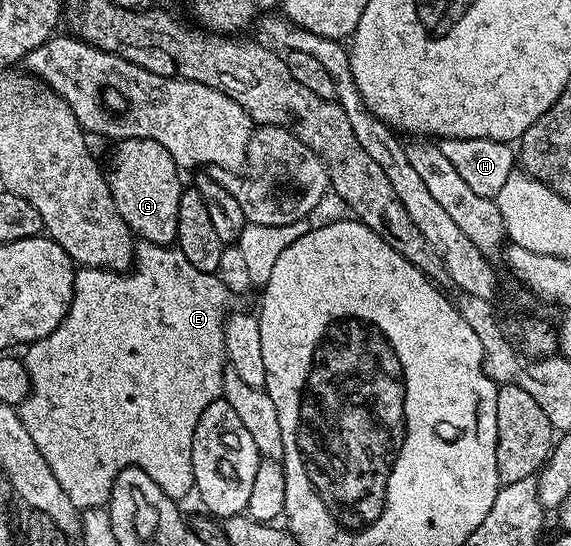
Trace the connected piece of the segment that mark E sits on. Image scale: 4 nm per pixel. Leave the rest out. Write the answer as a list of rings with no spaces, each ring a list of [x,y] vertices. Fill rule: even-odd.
[[[137,241],[135,243],[134,265],[127,272],[116,270],[80,268],[76,271],[74,280],[74,296],[62,324],[50,332],[42,340],[31,343],[23,351],[22,361],[28,370],[29,392],[18,406],[22,424],[26,424],[26,432],[38,444],[38,452],[42,452],[43,459],[54,472],[54,480],[62,484],[62,492],[70,496],[70,504],[83,512],[107,507],[111,496],[115,478],[128,466],[136,466],[154,480],[166,496],[175,500],[182,500],[189,493],[193,493],[194,464],[192,463],[192,445],[194,444],[194,428],[198,428],[198,420],[202,420],[202,412],[210,408],[224,393],[224,372],[226,369],[226,355],[224,353],[224,320],[229,309],[228,298],[230,292],[222,284],[222,280],[215,274],[198,272],[186,256],[182,256],[179,248],[169,246],[155,246],[152,243]]]

